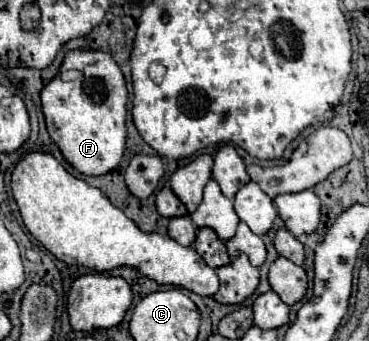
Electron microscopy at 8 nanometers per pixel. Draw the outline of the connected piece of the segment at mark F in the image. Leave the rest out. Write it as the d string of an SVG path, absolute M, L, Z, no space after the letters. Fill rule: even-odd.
M89 49L69 51L59 75L43 87L41 103L51 139L79 173L103 175L119 167L127 137L127 87L119 65L109 53ZM65 71L79 71L79 75L77 79L67 81L63 79Z

